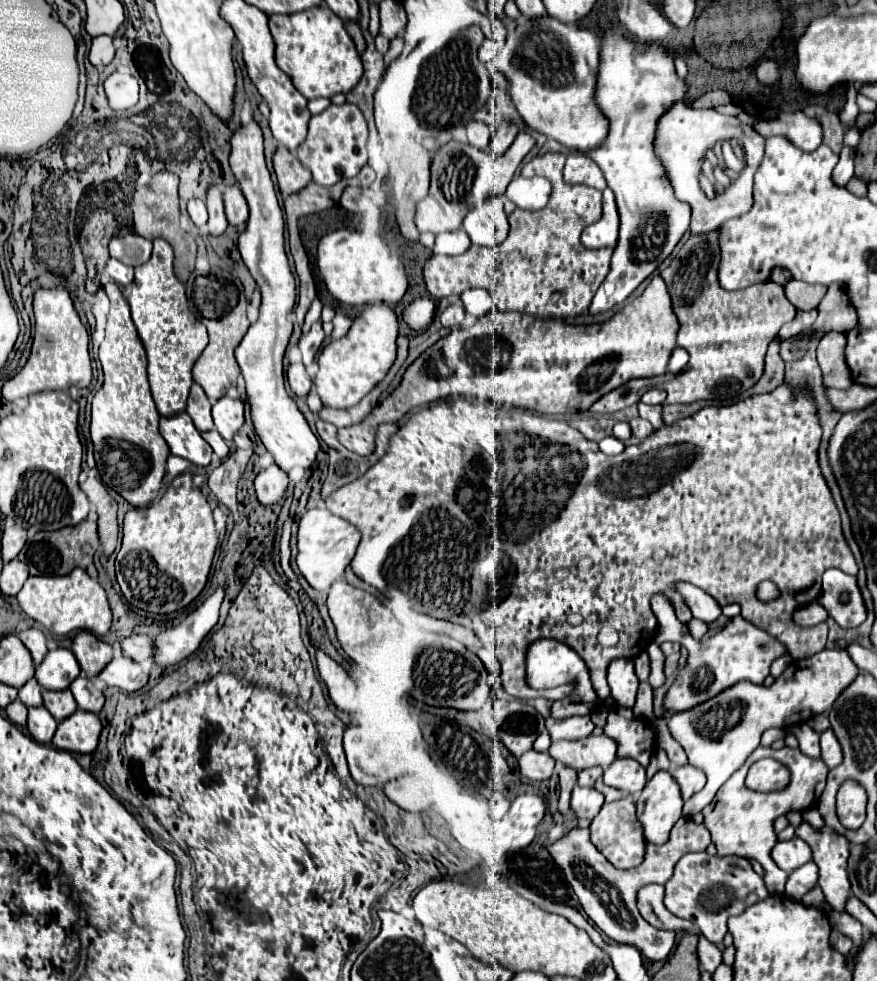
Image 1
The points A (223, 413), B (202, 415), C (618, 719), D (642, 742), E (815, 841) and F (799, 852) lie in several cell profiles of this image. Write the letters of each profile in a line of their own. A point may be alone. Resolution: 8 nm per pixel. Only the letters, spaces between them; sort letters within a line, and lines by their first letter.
A
B
C D
E
F

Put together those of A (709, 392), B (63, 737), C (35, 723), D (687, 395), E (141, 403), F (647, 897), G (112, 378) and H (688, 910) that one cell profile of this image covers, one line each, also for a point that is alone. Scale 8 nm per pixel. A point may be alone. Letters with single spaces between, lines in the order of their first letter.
A D
B
C
E G
F
H

